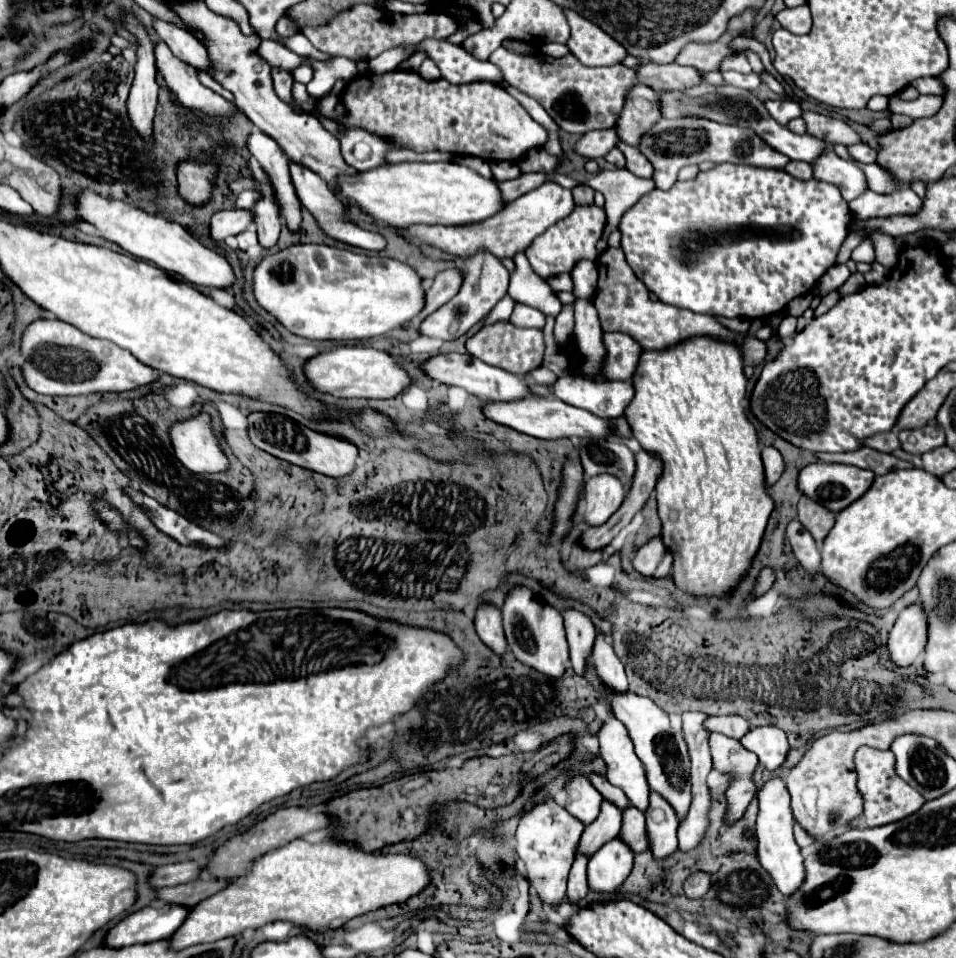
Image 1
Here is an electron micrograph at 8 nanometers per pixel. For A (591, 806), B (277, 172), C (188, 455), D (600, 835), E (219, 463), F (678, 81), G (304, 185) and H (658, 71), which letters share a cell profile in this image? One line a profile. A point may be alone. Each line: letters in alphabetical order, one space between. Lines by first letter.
A
B
C E
D
F H
G

